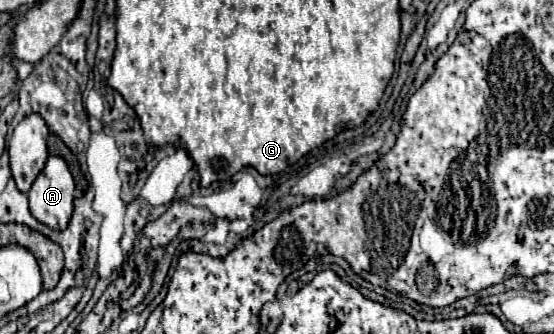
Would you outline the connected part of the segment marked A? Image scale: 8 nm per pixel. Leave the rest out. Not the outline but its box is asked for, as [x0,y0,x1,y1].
[29,156,73,230]

